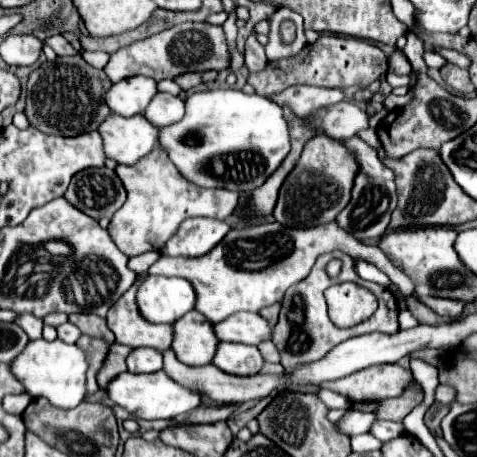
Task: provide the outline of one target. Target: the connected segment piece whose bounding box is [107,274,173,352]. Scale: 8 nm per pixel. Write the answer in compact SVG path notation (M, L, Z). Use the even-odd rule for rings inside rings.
M145 274L137 278L137 282L113 304L107 312L107 324L115 334L117 344L127 344L131 348L155 348L165 350L173 342L173 326L171 324L153 324L145 320L137 308L137 288L145 282Z

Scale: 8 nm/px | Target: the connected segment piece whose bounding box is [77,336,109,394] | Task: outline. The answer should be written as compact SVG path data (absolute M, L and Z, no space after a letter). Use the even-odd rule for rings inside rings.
M81 336L77 340L77 346L81 346L85 352L87 352L87 360L89 360L89 370L87 370L87 394L93 394L99 390L97 386L97 372L101 370L103 362L105 362L105 356L109 354L109 342L105 340L95 340L91 336Z

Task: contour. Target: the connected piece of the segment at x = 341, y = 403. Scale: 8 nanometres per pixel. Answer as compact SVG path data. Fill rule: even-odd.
M319 390L319 398L329 408L351 408L351 400L339 392L333 392L333 390Z

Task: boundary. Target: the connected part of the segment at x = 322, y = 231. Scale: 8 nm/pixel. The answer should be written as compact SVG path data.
M279 222L271 224L259 224L251 228L233 228L227 232L225 240L213 248L213 252L201 256L201 258L171 258L161 256L151 268L149 274L157 276L179 276L193 284L197 290L197 310L205 314L207 320L213 324L229 318L235 312L249 310L259 312L265 306L271 306L279 302L287 288L301 282L309 276L315 260L319 254L341 250L355 260L365 260L375 264L379 270L383 270L395 286L405 296L413 296L413 282L387 258L379 252L377 246L367 246L353 236L349 236L345 230L337 226L337 222L319 226L319 228L287 228Z

